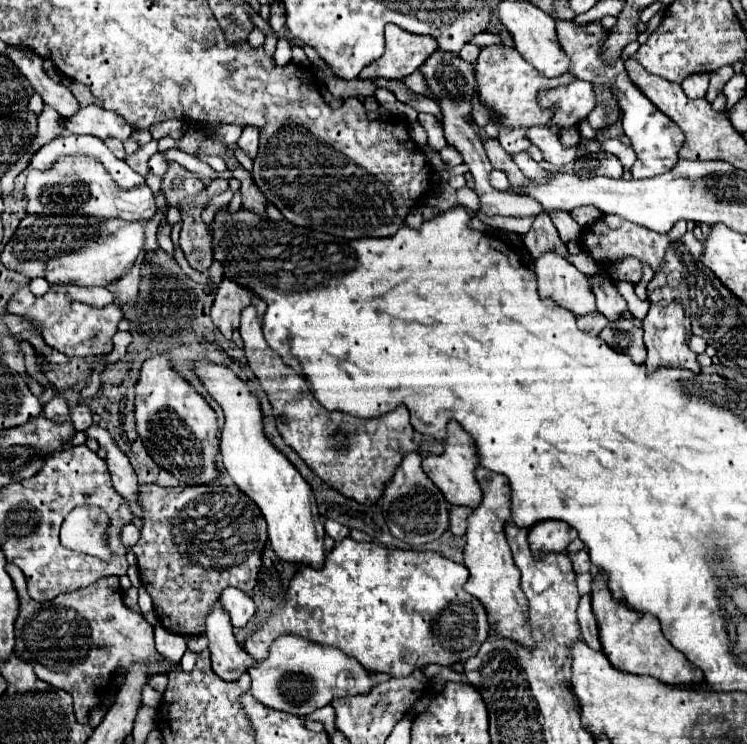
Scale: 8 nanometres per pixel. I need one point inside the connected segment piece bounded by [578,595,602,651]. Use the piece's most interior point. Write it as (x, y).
(586, 618)

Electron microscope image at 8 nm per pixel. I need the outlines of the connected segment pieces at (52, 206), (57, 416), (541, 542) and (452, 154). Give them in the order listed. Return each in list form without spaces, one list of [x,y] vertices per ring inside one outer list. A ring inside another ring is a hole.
[[[68,155],[52,163],[52,167],[38,171],[30,169],[26,175],[26,201],[28,213],[36,215],[92,215],[98,219],[120,217],[124,221],[140,221],[150,219],[156,213],[154,195],[148,185],[138,185],[132,189],[120,189],[104,165],[88,155]]]
[[[56,395],[54,399],[50,399],[46,405],[44,405],[44,417],[52,419],[52,421],[66,421],[68,419],[68,405],[66,405],[66,399]]]
[[[538,521],[530,533],[528,533],[528,541],[530,541],[530,549],[534,555],[540,553],[562,553],[570,541],[574,541],[578,537],[576,529],[572,529],[568,523],[564,521]]]
[[[450,145],[440,151],[440,157],[442,157],[442,161],[444,161],[448,167],[454,167],[454,165],[460,165],[460,163],[462,163],[462,155],[460,155],[454,147],[450,147]]]

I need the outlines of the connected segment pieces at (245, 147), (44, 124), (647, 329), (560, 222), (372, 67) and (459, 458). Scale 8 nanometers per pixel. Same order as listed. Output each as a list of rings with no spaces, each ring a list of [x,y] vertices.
[[[248,125],[248,127],[244,127],[244,131],[242,131],[240,139],[238,139],[238,147],[240,147],[246,155],[250,155],[252,159],[256,157],[256,151],[258,151],[258,137],[260,137],[258,127]]]
[[[44,107],[44,111],[38,117],[38,133],[34,137],[34,143],[30,147],[32,153],[36,153],[44,143],[52,141],[64,131],[64,119],[50,107]]]
[[[672,301],[666,307],[650,305],[650,311],[644,319],[642,329],[644,329],[644,343],[648,349],[648,357],[646,357],[646,369],[648,371],[654,371],[658,367],[686,367],[686,369],[700,373],[696,353],[688,347],[688,339],[692,337],[690,319],[684,315],[680,301]]]
[[[548,211],[548,215],[552,217],[552,221],[554,221],[554,225],[556,225],[556,229],[558,229],[558,235],[560,235],[560,239],[564,241],[564,243],[570,243],[572,239],[578,239],[580,237],[580,225],[570,217],[570,213],[566,213],[566,211]]]
[[[388,23],[384,55],[364,67],[360,79],[404,79],[418,71],[436,49],[436,39],[432,39],[432,35],[412,35],[402,27]]]
[[[454,419],[446,427],[444,453],[442,455],[426,455],[422,459],[422,469],[428,473],[428,477],[436,483],[436,487],[444,493],[446,501],[452,505],[476,507],[482,501],[482,491],[480,491],[478,481],[474,477],[476,467],[478,467],[478,457],[476,457],[474,441]]]

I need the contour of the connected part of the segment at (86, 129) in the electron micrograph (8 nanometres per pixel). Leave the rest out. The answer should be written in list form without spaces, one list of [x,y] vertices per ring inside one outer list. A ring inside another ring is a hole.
[[[88,105],[82,107],[74,117],[66,121],[66,129],[70,133],[80,133],[80,135],[96,135],[100,139],[120,139],[126,141],[132,133],[132,127],[118,117],[116,111],[108,111],[100,105]]]

